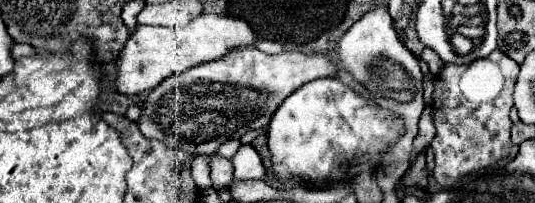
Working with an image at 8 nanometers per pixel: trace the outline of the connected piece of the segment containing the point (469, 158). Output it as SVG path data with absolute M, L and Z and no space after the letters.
M495 49L489 57L471 65L445 63L433 81L433 125L437 129L431 149L435 153L433 175L443 187L451 187L461 175L489 167L509 155L513 85L519 65Z

